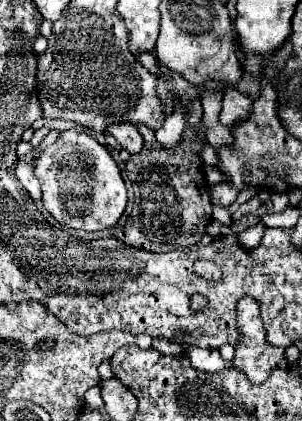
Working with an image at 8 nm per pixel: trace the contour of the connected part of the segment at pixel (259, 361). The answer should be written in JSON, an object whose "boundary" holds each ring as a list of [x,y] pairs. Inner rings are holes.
{"boundary":[[[242,297],[236,305],[236,311],[238,311],[238,329],[242,331],[242,341],[236,347],[236,355],[234,355],[232,363],[238,371],[242,371],[248,377],[250,383],[254,383],[254,385],[264,383],[270,377],[270,373],[286,359],[284,349],[274,347],[266,341],[266,329],[264,329],[262,317],[260,317],[260,305],[254,297]]]}

